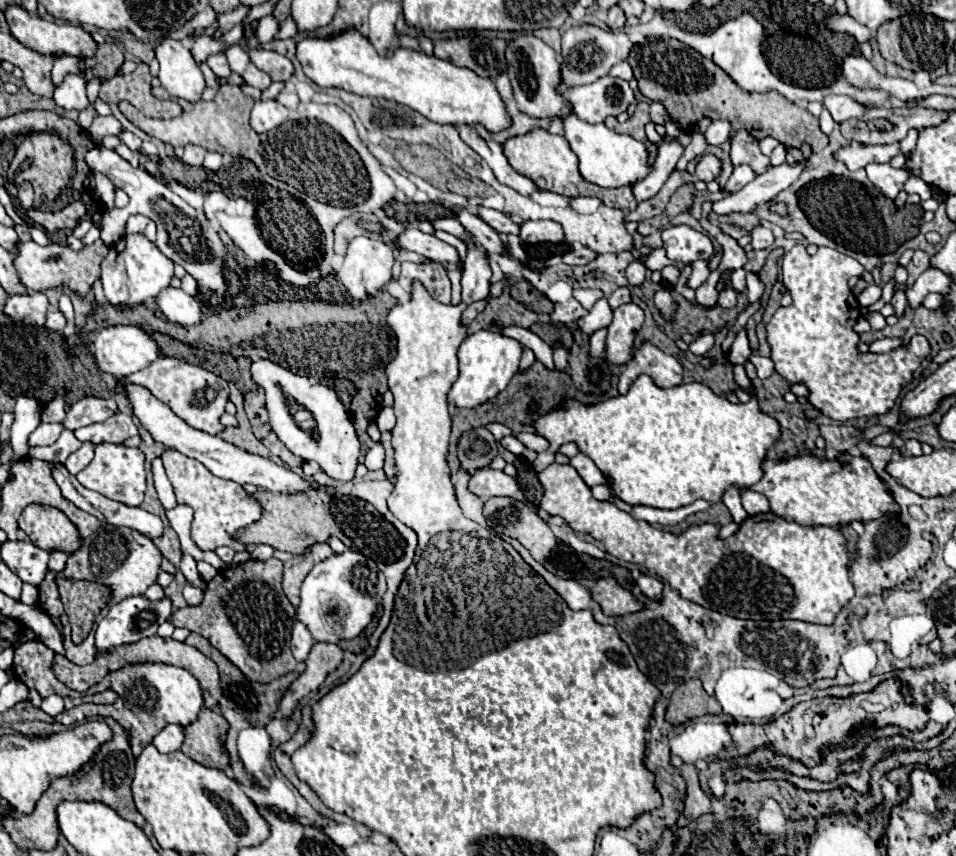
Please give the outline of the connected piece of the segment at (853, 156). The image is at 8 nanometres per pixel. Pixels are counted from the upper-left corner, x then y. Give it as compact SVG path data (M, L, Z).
M849 144L839 148L833 156L835 160L843 162L851 170L859 170L869 162L889 162L893 156L899 154L897 144L883 144L883 146L863 146L863 144Z

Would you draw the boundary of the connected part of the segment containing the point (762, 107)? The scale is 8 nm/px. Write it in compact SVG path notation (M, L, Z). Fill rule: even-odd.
M669 36L647 38L645 44L631 48L627 60L639 82L639 90L649 100L661 102L669 116L683 128L691 130L695 122L707 114L713 120L729 120L733 130L747 130L753 138L761 140L765 136L777 138L787 146L801 146L803 142L815 142L815 130L819 134L819 118L807 110L795 106L775 90L767 92L747 92L739 88L719 66L703 58L697 50L685 46L683 42Z

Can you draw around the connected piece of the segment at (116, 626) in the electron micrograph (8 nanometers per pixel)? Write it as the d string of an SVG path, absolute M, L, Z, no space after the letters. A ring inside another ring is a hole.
M131 596L115 606L111 606L111 610L107 612L107 616L99 622L97 632L95 632L95 640L97 640L97 650L99 654L107 652L109 648L117 646L117 644L127 644L127 642L137 642L141 638L153 636L159 628L159 622L163 624L165 620L171 618L171 598L163 596L161 600L147 600L145 596Z

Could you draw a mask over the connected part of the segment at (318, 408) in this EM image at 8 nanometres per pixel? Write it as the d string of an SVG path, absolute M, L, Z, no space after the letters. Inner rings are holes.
M253 360L251 374L253 374L253 380L259 386L263 386L265 392L267 392L269 422L271 422L277 438L295 456L301 456L303 460L315 460L321 466L321 470L327 476L331 476L333 480L341 480L341 482L353 480L361 444L359 444L359 438L355 434L353 422L351 422L349 414L345 412L343 404L339 402L337 394L323 384L315 386L307 378L291 374L289 370L281 368L279 364L275 364L271 360ZM293 404L299 404L303 410L313 414L315 432L307 432L307 430L301 430L297 426L297 422L293 420L293 414L291 414Z

